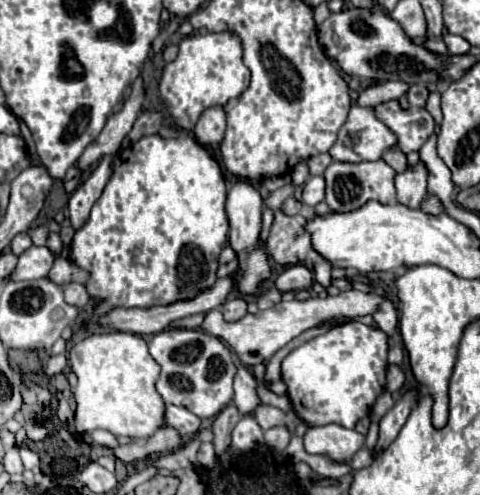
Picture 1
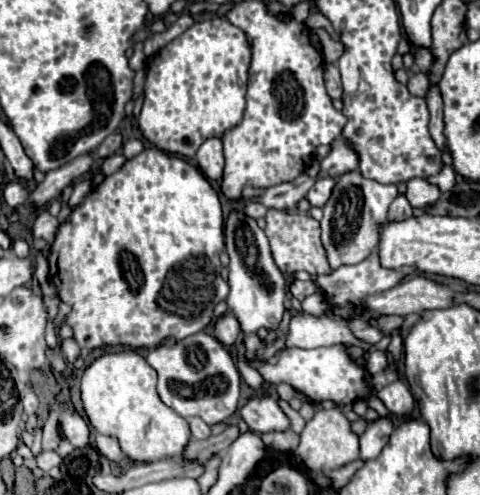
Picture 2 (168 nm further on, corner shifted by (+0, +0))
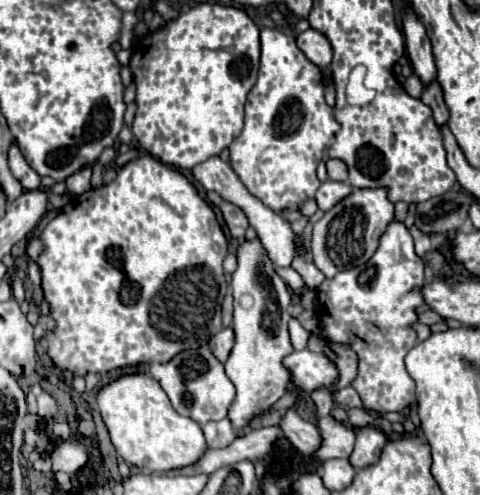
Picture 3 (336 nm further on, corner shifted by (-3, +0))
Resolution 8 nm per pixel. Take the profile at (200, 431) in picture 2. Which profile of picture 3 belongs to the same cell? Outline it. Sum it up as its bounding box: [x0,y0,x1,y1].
[203,418,237,448]

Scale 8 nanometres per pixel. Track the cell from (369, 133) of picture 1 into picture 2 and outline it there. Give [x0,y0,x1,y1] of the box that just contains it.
[320,140,358,178]

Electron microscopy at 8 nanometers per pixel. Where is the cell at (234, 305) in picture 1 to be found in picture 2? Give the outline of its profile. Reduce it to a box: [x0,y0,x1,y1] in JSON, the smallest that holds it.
[214,314,240,346]

